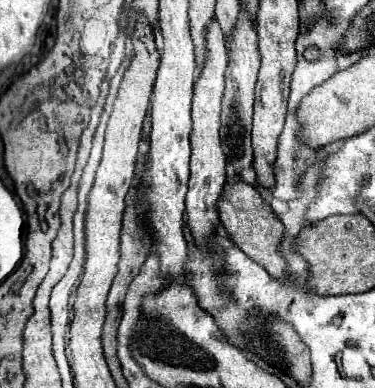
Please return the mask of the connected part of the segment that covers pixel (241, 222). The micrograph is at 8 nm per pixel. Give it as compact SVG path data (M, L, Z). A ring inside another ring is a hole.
M228 176L224 192L218 200L218 216L222 226L226 228L226 232L230 234L232 242L254 262L258 262L260 266L264 266L270 276L280 278L284 276L284 268L286 268L286 260L282 258L282 254L278 252L278 244L284 236L284 226L282 222L274 216L272 208L260 198L260 192L246 184L240 176Z

